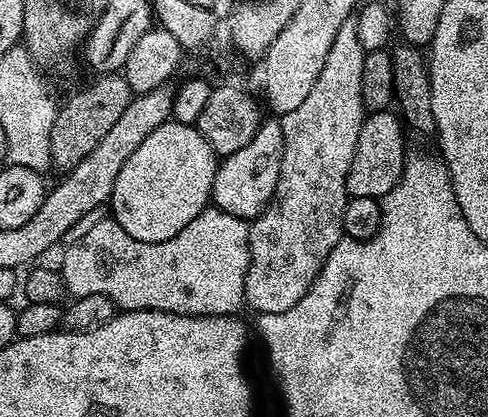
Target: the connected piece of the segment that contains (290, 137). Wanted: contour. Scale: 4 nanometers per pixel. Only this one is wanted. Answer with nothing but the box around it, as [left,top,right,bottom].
[244,20,366,314]

